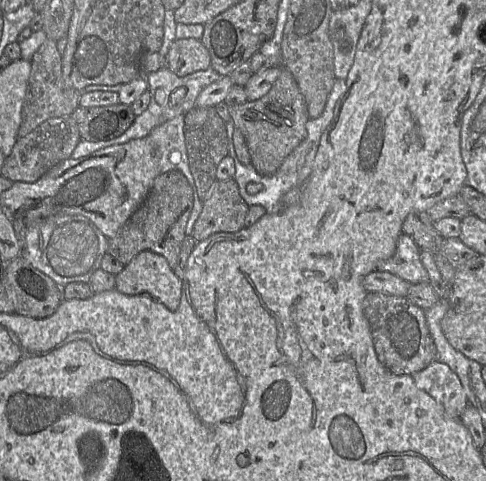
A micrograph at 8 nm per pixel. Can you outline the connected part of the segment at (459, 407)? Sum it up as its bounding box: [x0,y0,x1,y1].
[412,361,469,420]

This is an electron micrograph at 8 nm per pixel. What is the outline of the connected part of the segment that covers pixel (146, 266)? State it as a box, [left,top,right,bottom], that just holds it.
[115,251,182,311]

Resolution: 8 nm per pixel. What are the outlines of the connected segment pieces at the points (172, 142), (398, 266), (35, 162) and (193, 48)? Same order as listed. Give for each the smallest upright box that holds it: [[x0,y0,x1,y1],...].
[[149,115,204,236],[377,233,429,284],[1,116,81,183],[164,39,211,77]]

